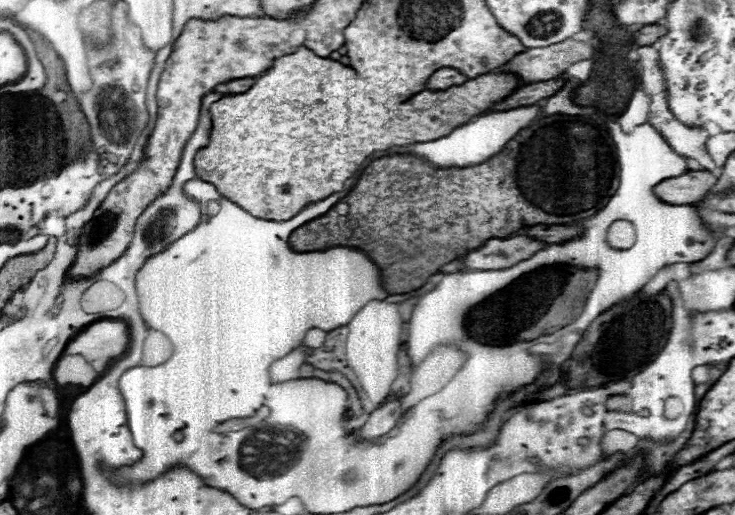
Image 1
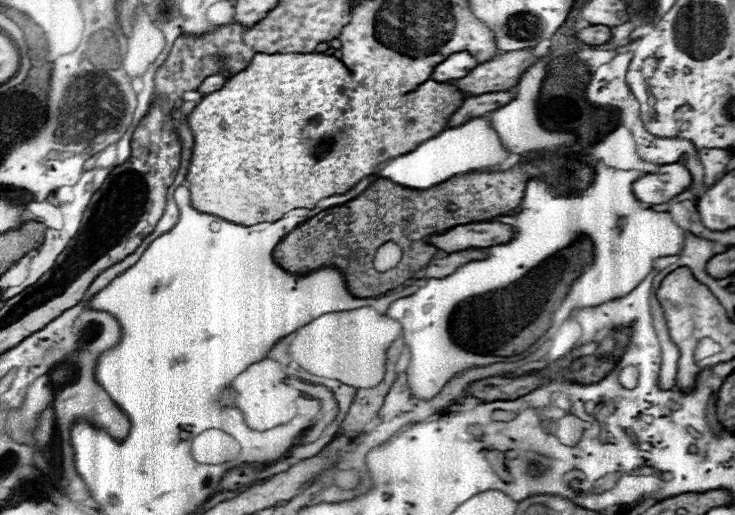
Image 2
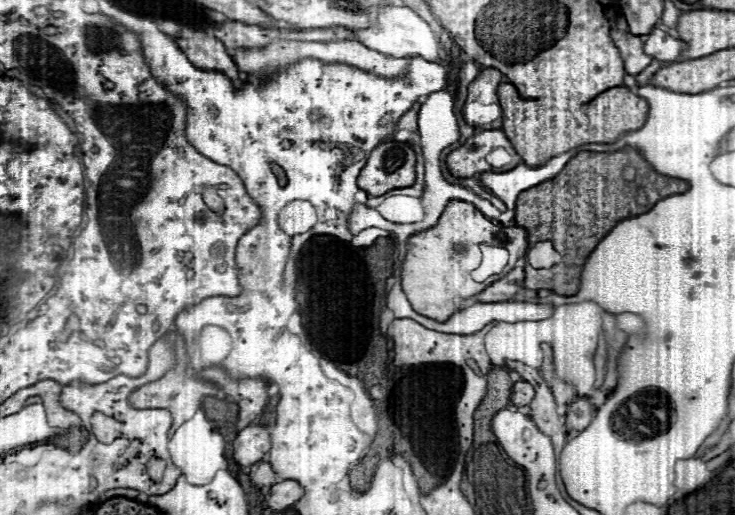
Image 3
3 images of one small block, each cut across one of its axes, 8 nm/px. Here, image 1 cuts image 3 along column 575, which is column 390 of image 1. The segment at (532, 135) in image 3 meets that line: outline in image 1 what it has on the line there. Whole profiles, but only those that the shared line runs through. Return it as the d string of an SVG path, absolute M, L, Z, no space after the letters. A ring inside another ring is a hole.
M302 46L294 54L272 60L272 68L260 74L250 90L240 96L228 94L210 106L210 142L196 152L196 178L214 184L220 196L228 196L234 204L252 212L252 216L260 216L262 220L288 220L310 202L324 200L324 196L340 192L344 182L358 172L374 152L442 138L454 128L466 124L474 114L486 114L494 102L510 96L516 88L516 78L488 72L460 86L422 90L406 102L383 104L370 98L368 92L374 89L374 84L368 78L354 72L350 66L330 58L320 58Z

